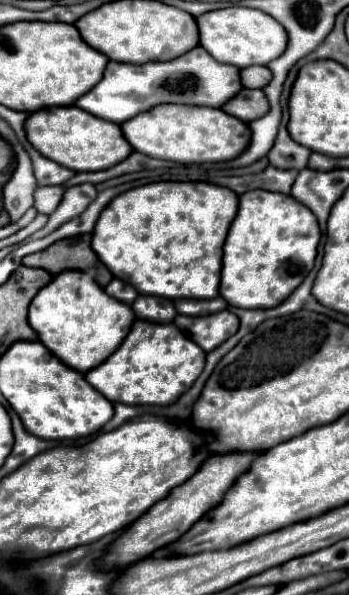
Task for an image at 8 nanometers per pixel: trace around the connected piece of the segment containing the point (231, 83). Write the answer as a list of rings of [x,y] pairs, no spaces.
[[[196,46],[188,54],[184,54],[180,58],[174,58],[170,62],[148,62],[148,64],[142,64],[142,66],[126,64],[126,62],[108,62],[102,82],[98,82],[98,86],[94,86],[94,90],[90,90],[82,98],[78,98],[76,106],[90,112],[90,114],[94,114],[94,116],[98,116],[98,118],[110,120],[114,124],[124,124],[126,120],[158,106],[158,104],[190,104],[190,106],[222,108],[240,90],[242,90],[240,70],[236,66],[222,64],[222,62],[210,58],[210,54],[206,54],[206,50],[202,50],[202,46]]]

